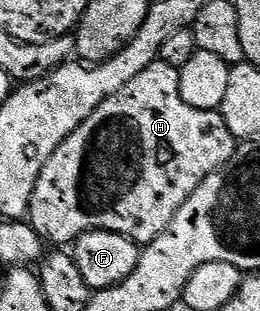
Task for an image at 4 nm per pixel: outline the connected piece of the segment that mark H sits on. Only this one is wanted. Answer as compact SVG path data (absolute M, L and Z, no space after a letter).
M158 60L154 64L150 64L150 68L138 72L138 76L134 76L134 80L130 80L130 84L126 84L126 88L118 88L118 92L114 96L110 96L102 104L98 104L96 111L57 148L54 156L50 156L50 160L46 160L46 164L38 176L38 184L34 188L27 221L36 229L40 238L49 243L56 242L52 244L75 243L77 238L81 238L83 234L89 234L91 230L109 230L115 234L126 236L137 244L153 242L168 227L170 220L174 220L178 208L182 208L182 204L186 204L186 200L190 200L192 193L211 174L227 166L232 157L236 155L237 145L238 140L230 132L230 128L226 128L226 120L221 116L220 111L190 108L190 104L186 104L186 100L182 100L180 95L180 71L175 70L170 64Z

